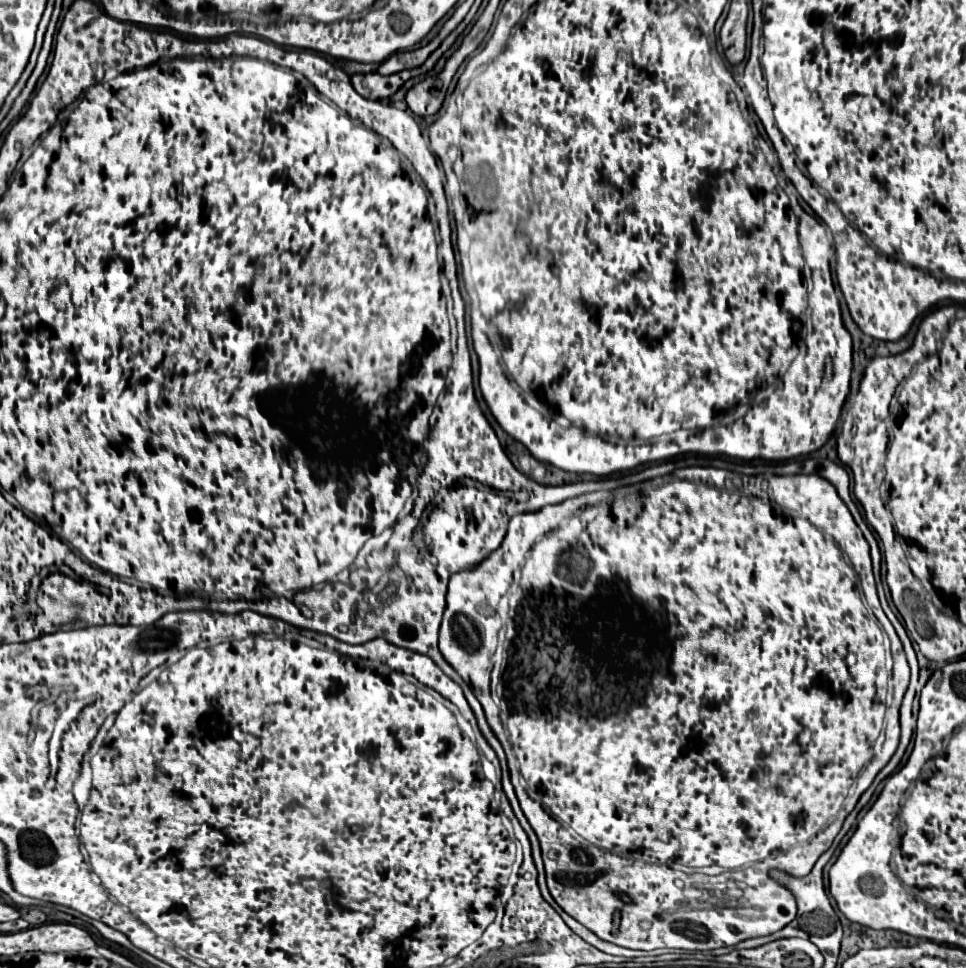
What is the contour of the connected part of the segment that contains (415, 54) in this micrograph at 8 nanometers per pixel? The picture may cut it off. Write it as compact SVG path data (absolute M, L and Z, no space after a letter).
M438 34L438 36L432 38L426 46L420 46L420 48L416 48L416 50L404 50L404 52L392 54L390 58L386 58L386 62L380 64L378 74L388 76L388 74L396 74L396 72L400 72L400 70L406 70L406 68L414 68L414 66L424 64L424 60L440 46L440 42L442 42L442 36Z

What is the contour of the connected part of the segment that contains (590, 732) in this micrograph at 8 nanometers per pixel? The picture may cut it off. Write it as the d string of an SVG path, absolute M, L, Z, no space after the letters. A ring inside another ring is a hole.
M700 466L680 468L672 474L658 476L658 478L638 482L632 486L624 486L618 490L590 492L590 494L582 494L582 496L564 500L562 504L556 504L556 526L558 526L558 540L552 540L552 506L544 506L538 512L516 514L510 520L508 534L506 534L506 538L498 550L494 550L476 568L466 570L466 572L458 572L450 578L448 594L446 594L446 610L444 610L444 618L442 618L442 626L440 626L440 652L452 664L452 668L464 678L464 682L474 690L474 696L478 698L478 702L482 704L482 708L486 712L486 720L488 720L490 728L494 730L494 734L502 742L504 752L508 756L508 766L512 768L512 778L514 778L514 784L518 790L516 794L522 802L526 802L520 808L522 808L524 816L528 818L530 826L534 828L538 840L546 840L546 838L542 838L544 834L550 836L552 822L558 822L564 830L563 832L568 832L568 834L560 834L560 844L556 844L556 848L554 848L556 854L552 856L552 862L558 862L558 864L552 864L552 886L548 886L552 898L556 900L556 904L564 912L568 912L572 918L576 918L580 924L584 924L588 930L592 930L598 938L612 942L612 944L618 944L618 946L624 946L624 948L632 948L632 950L656 950L656 948L680 948L680 950L690 950L690 952L714 950L720 946L734 946L746 938L766 936L766 934L778 932L782 926L786 926L788 922L794 920L798 908L796 908L794 894L786 886L782 886L780 882L770 878L770 870L780 870L780 872L794 876L794 878L806 876L812 870L812 866L816 864L816 860L830 848L830 844L840 832L846 816L856 806L860 794L872 784L874 776L888 764L888 760L892 758L892 754L896 752L900 742L900 707L909 685L910 667L902 643L881 607L872 571L870 546L866 542L866 538L862 536L862 530L854 522L854 518L852 518L850 510L844 506L844 502L840 502L836 488L830 482L826 482L819 474L750 476L750 478L742 476L742 488L738 490L732 484L730 472L716 470L716 468L700 468ZM505 669L512 670L512 688L510 688L510 680L508 680L506 697L495 691L495 689L505 689L506 687L501 675Z

